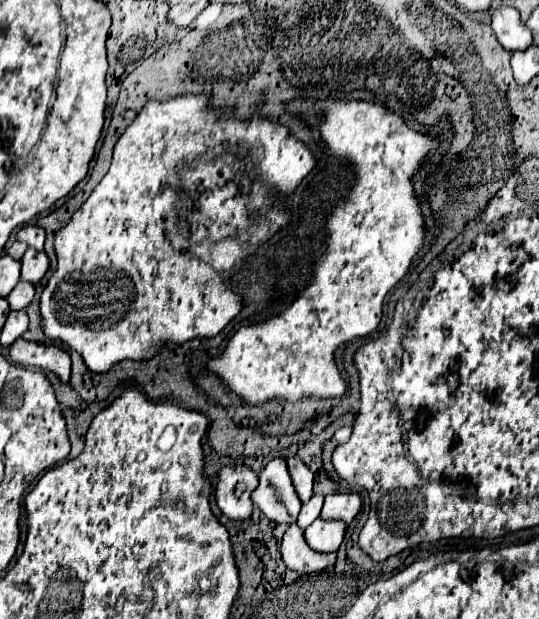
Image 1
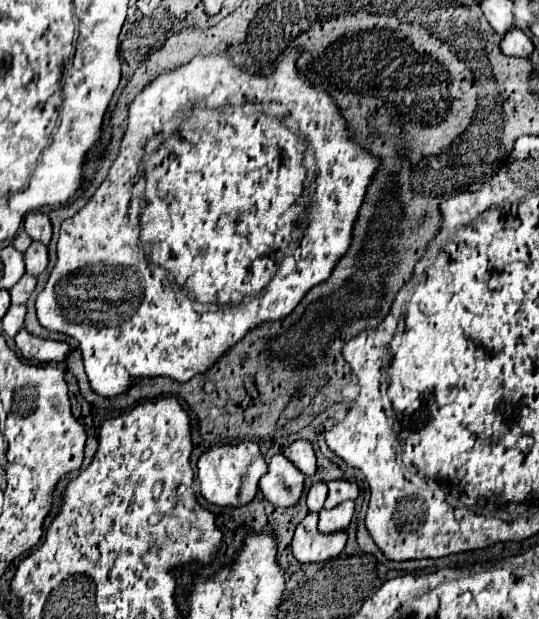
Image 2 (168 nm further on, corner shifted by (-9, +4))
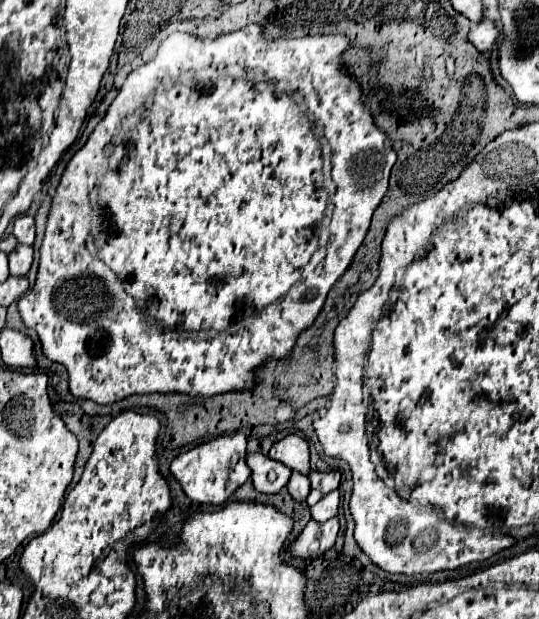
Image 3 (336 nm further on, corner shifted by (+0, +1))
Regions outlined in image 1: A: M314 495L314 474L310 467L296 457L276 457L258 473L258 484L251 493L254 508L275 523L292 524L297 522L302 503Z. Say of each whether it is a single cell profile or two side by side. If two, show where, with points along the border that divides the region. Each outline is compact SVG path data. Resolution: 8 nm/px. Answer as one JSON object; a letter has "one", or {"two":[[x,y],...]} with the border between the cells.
{"A":{"two":[[286,458],[285,465],[289,478],[298,498],[302,502]]}}

